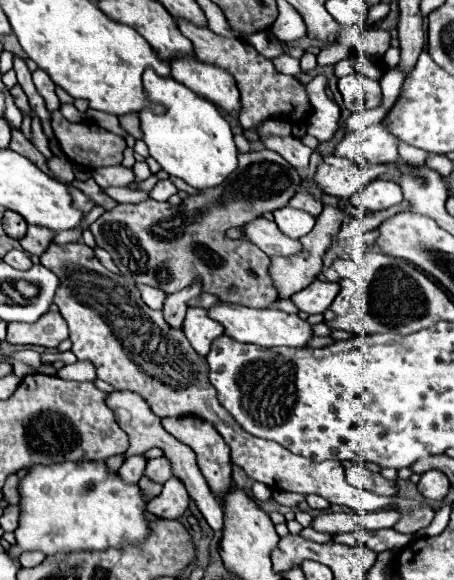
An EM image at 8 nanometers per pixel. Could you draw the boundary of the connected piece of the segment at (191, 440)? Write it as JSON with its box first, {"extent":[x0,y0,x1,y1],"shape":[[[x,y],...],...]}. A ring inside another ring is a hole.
{"extent":[162,416,232,502],"shape":[[[180,416],[180,418],[162,418],[162,426],[182,444],[190,446],[196,454],[198,460],[198,468],[202,470],[204,478],[208,480],[208,486],[212,488],[212,492],[216,494],[216,498],[222,502],[222,496],[228,492],[230,484],[232,484],[232,462],[230,462],[230,448],[226,446],[226,442],[222,440],[222,436],[218,434],[218,430],[208,422],[202,420],[198,416]]]}

